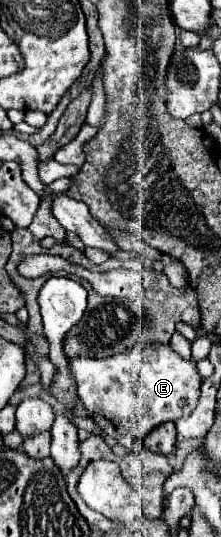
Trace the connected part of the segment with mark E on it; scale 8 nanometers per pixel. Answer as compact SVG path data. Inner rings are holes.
M136 344L136 348L102 360L76 358L70 360L70 368L94 424L126 450L144 442L156 426L190 416L198 404L202 386L196 362L180 358L170 344Z

